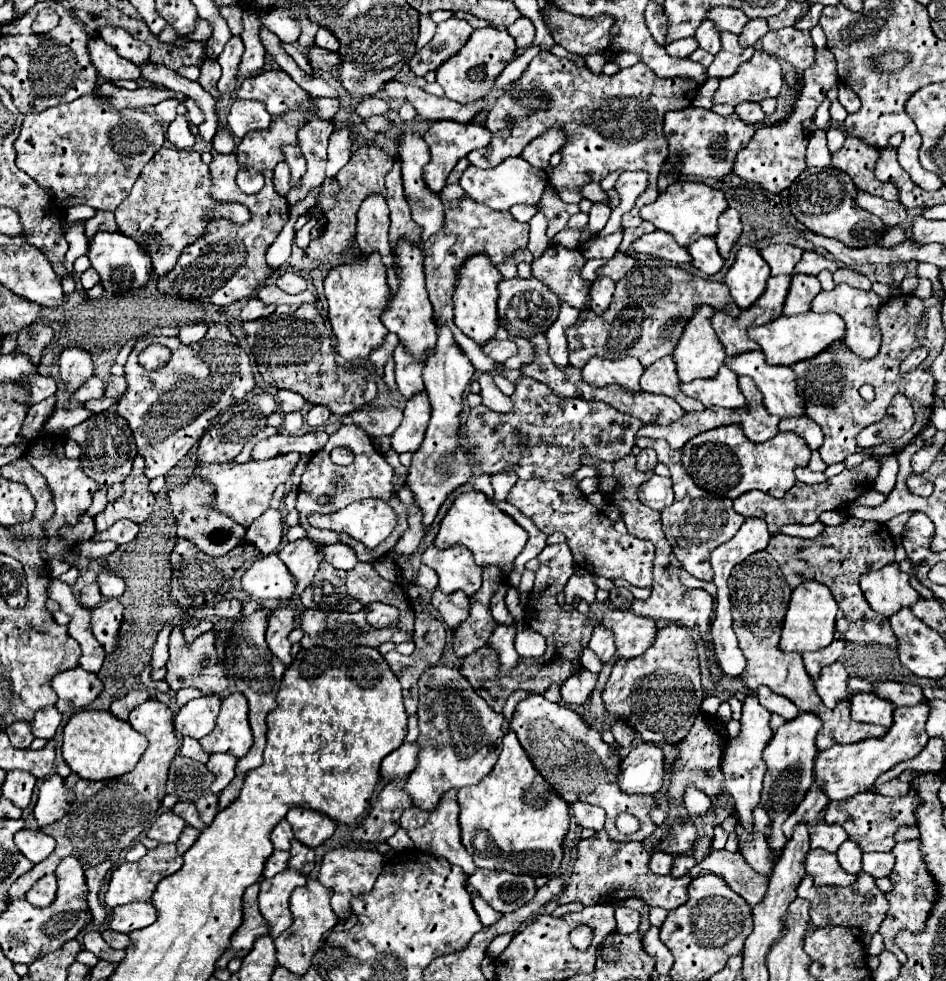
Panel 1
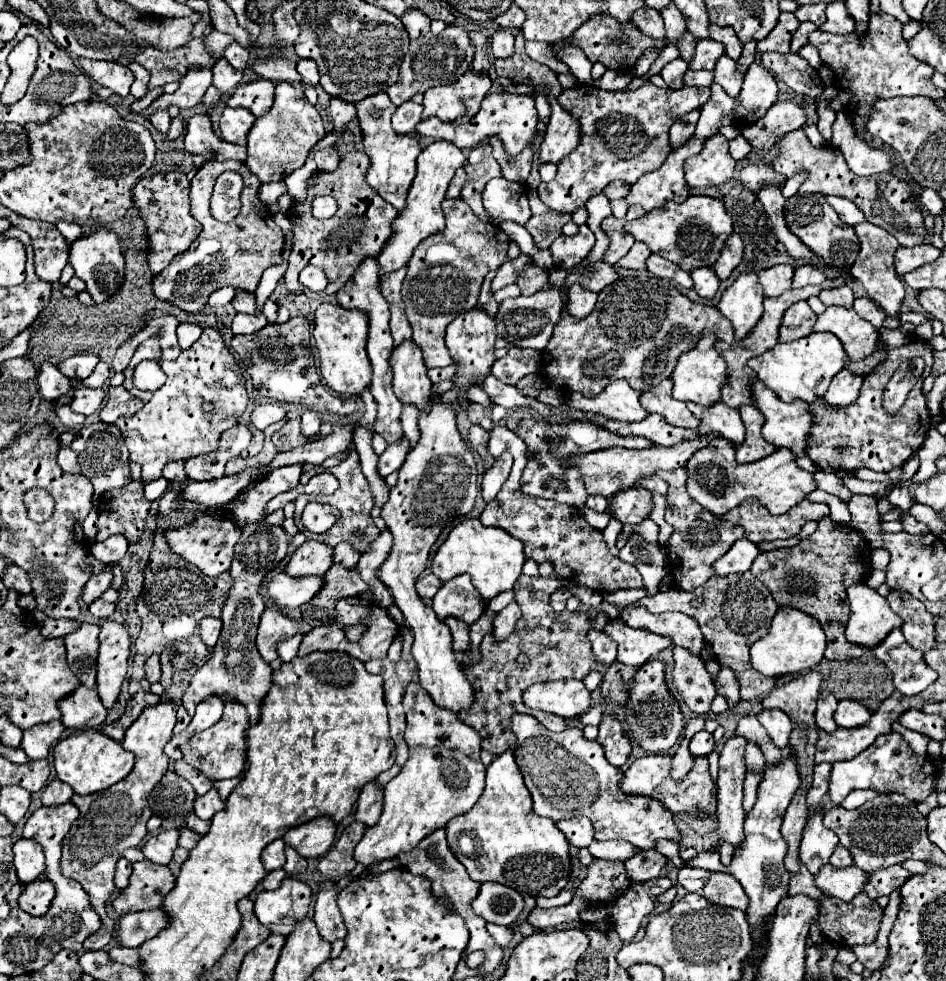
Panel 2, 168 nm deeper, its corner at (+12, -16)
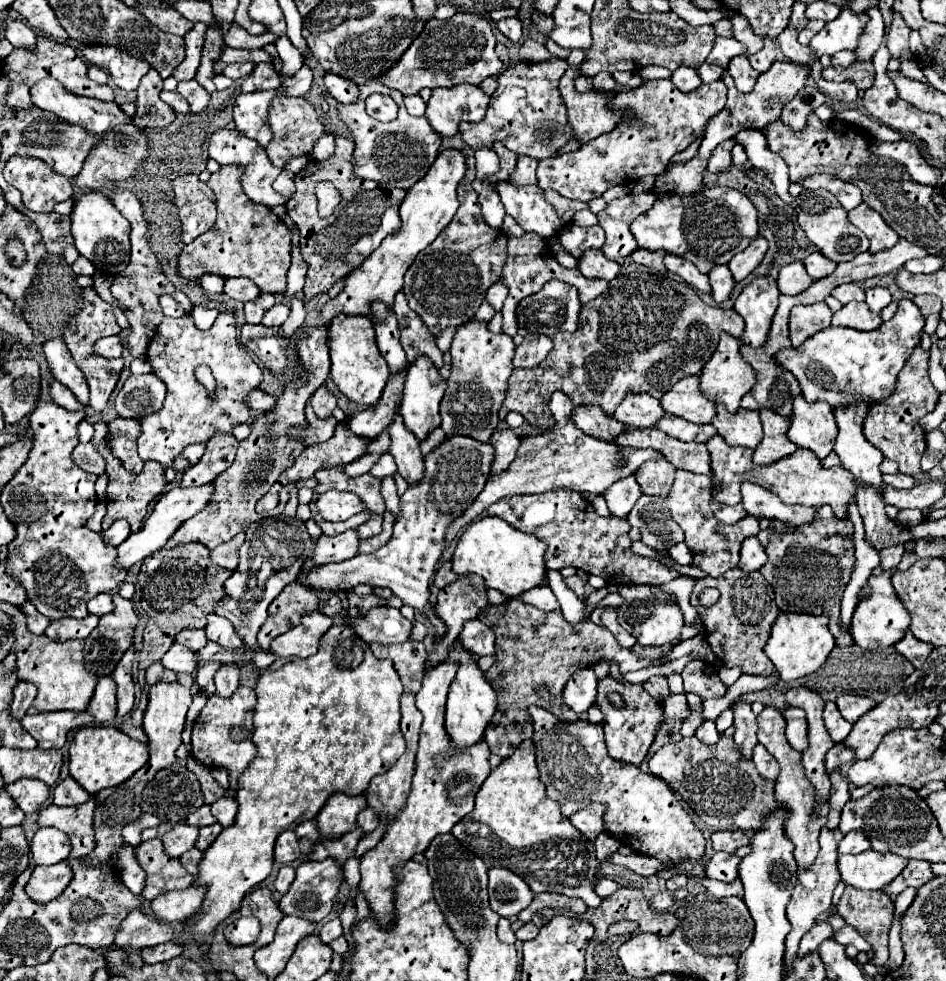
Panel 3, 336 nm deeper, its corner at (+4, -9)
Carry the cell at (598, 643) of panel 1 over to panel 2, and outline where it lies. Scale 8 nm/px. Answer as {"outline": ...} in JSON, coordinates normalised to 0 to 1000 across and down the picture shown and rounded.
{"outline":[[[624,642],[622,650],[626,654],[626,663],[628,669],[638,675],[638,677],[647,677],[651,673],[651,654],[636,642]]]}

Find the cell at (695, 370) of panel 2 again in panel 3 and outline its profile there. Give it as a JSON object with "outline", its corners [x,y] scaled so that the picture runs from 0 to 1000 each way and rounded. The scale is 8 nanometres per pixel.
{"outline":[[[761,339],[761,350],[757,354],[757,358],[753,360],[753,364],[744,370],[742,378],[740,378],[740,397],[742,401],[755,409],[755,411],[763,411],[767,413],[767,417],[772,421],[778,419],[778,415],[782,415],[782,407],[795,397],[797,392],[797,376],[782,364],[780,360],[782,354],[782,346],[770,341],[770,339]]]}

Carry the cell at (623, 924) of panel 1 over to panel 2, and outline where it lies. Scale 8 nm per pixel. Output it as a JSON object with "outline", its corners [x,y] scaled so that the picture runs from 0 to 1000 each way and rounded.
{"outline":[[[677,901],[666,903],[664,909],[660,909],[660,913],[655,913],[655,917],[647,919],[647,928],[645,928],[653,954],[660,960],[666,960],[672,954],[679,936],[683,932],[687,932],[691,928],[691,924],[693,924],[693,919],[681,907],[681,903],[677,903]]]}

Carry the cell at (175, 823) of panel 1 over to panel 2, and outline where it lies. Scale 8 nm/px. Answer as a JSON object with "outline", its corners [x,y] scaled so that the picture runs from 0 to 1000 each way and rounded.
{"outline":[[[182,844],[182,846],[171,846],[163,852],[159,852],[159,856],[152,860],[150,869],[156,877],[178,883],[186,862],[188,862],[188,846]]]}

